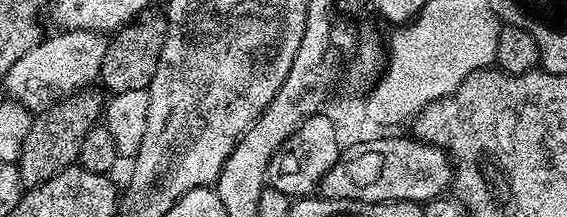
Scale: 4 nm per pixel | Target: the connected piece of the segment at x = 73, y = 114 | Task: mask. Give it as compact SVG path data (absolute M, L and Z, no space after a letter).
M88 87L69 97L63 97L32 120L31 130L25 138L25 147L21 147L17 162L24 190L36 189L41 183L53 179L53 175L72 168L78 162L81 139L85 139L85 135L100 120L105 109L104 98L99 98L95 91Z

